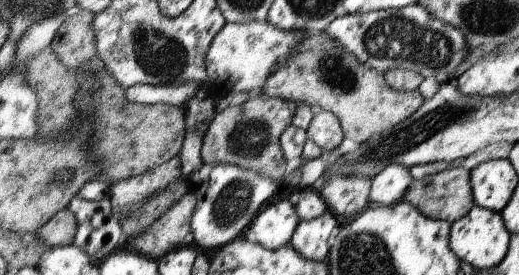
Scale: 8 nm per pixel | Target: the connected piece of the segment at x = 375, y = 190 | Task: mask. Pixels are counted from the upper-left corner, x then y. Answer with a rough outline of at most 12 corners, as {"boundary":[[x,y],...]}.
{"boundary":[[390,164],[371,181],[371,203],[390,207],[404,200],[414,177]]}

